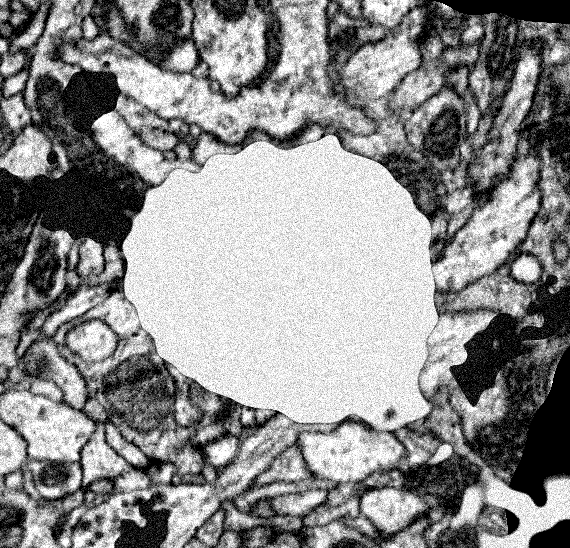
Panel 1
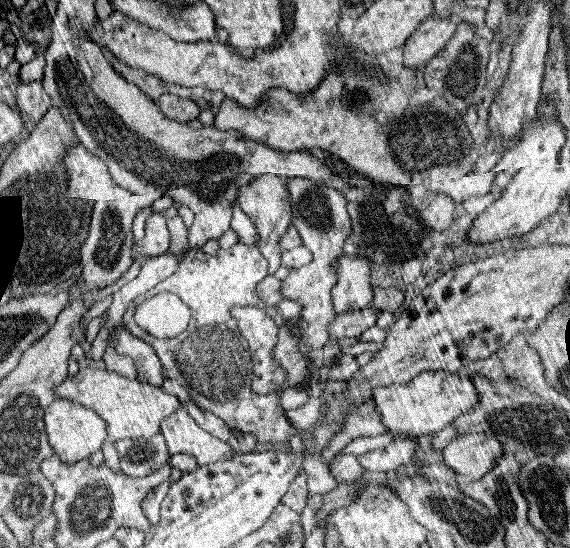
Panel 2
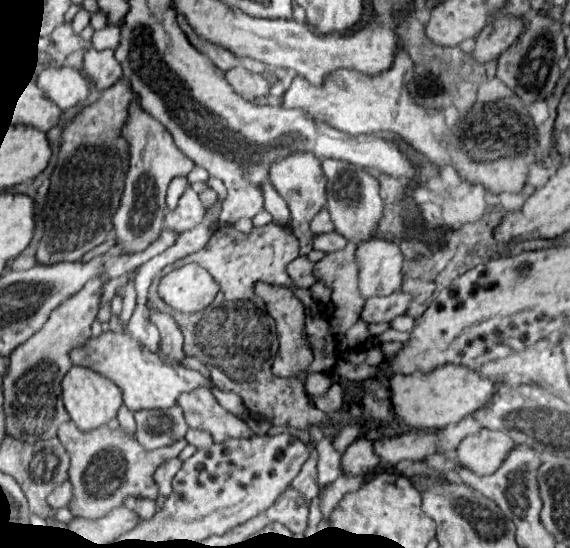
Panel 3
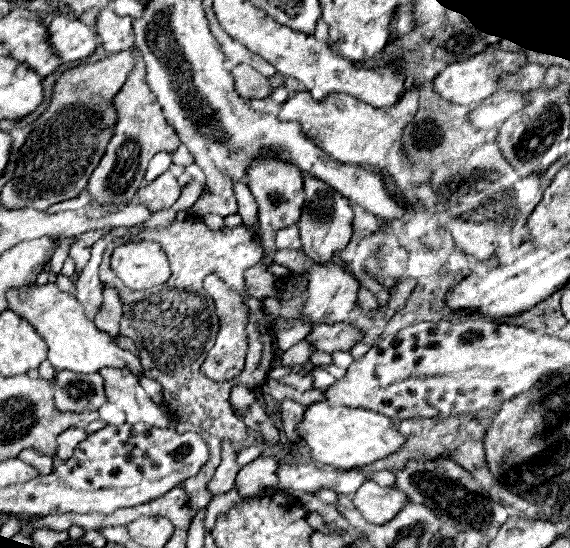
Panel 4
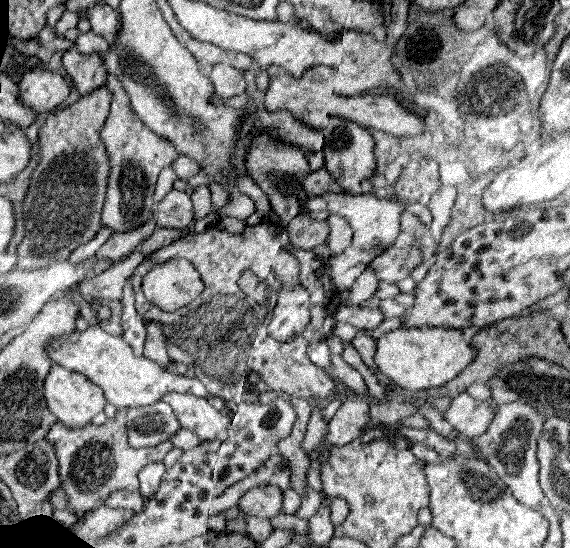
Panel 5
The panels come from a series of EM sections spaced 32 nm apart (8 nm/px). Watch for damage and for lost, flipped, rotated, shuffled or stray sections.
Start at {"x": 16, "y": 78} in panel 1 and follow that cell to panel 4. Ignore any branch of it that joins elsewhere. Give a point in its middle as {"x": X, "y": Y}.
{"x": 126, "y": 6}

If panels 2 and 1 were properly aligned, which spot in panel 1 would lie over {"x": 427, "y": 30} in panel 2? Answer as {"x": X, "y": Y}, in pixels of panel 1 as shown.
{"x": 411, "y": 82}

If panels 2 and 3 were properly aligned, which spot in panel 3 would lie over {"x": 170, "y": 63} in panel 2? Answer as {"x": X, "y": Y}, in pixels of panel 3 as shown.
{"x": 244, "y": 39}

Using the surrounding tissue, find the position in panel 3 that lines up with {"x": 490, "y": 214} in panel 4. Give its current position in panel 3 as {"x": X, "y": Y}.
{"x": 511, "y": 144}

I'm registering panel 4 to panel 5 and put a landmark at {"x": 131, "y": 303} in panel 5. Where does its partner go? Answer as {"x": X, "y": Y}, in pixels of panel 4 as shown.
{"x": 96, "y": 269}

